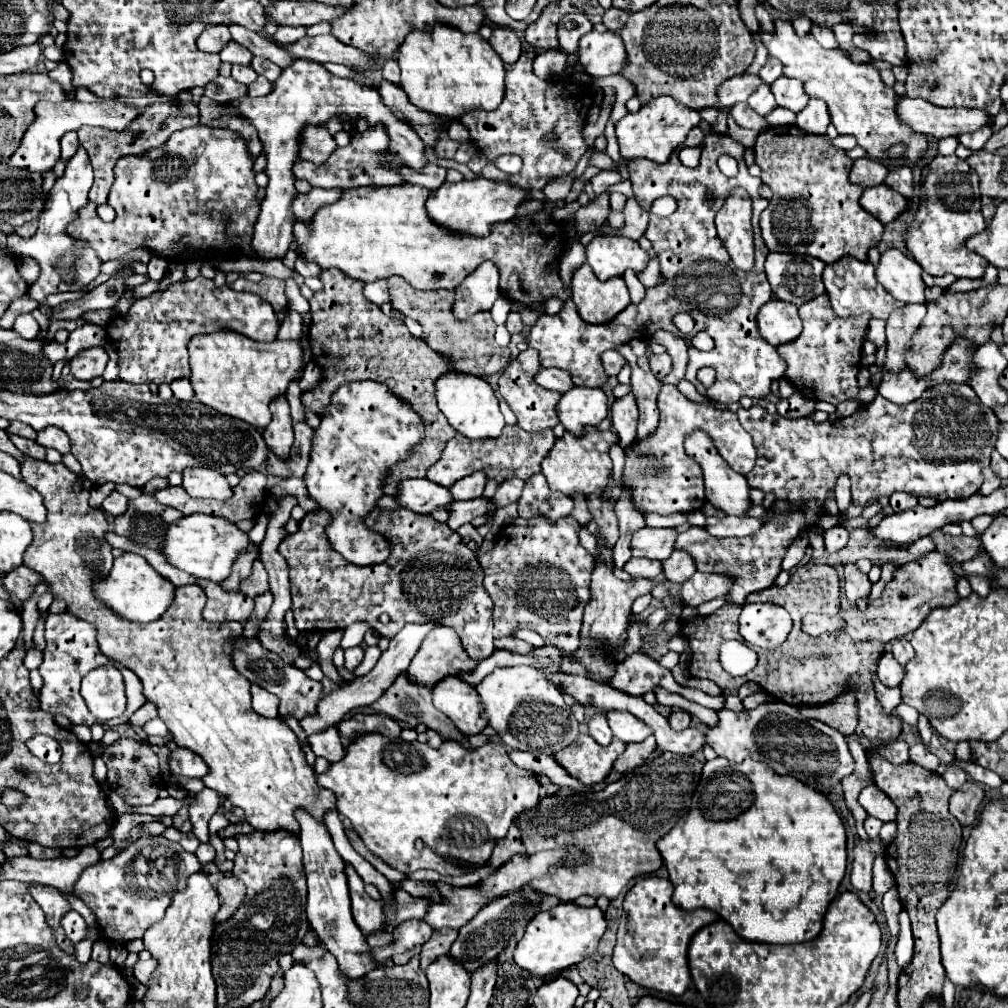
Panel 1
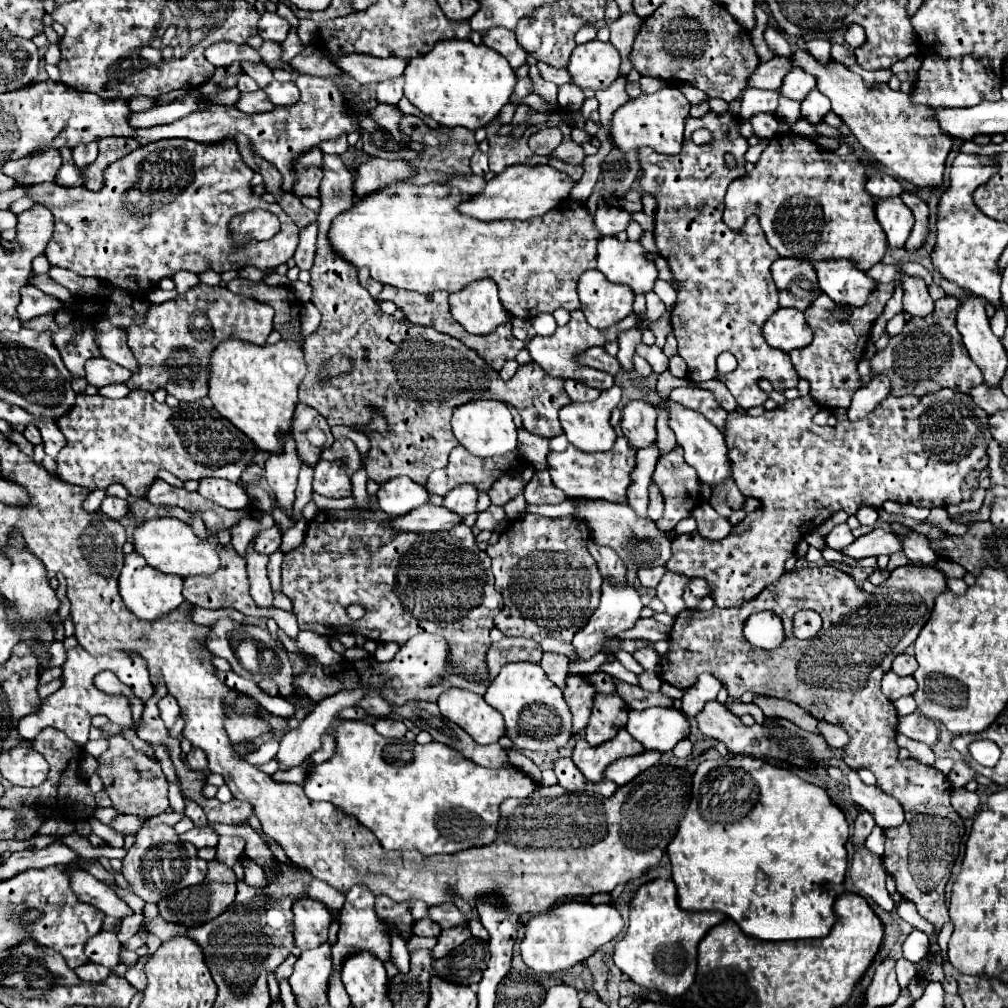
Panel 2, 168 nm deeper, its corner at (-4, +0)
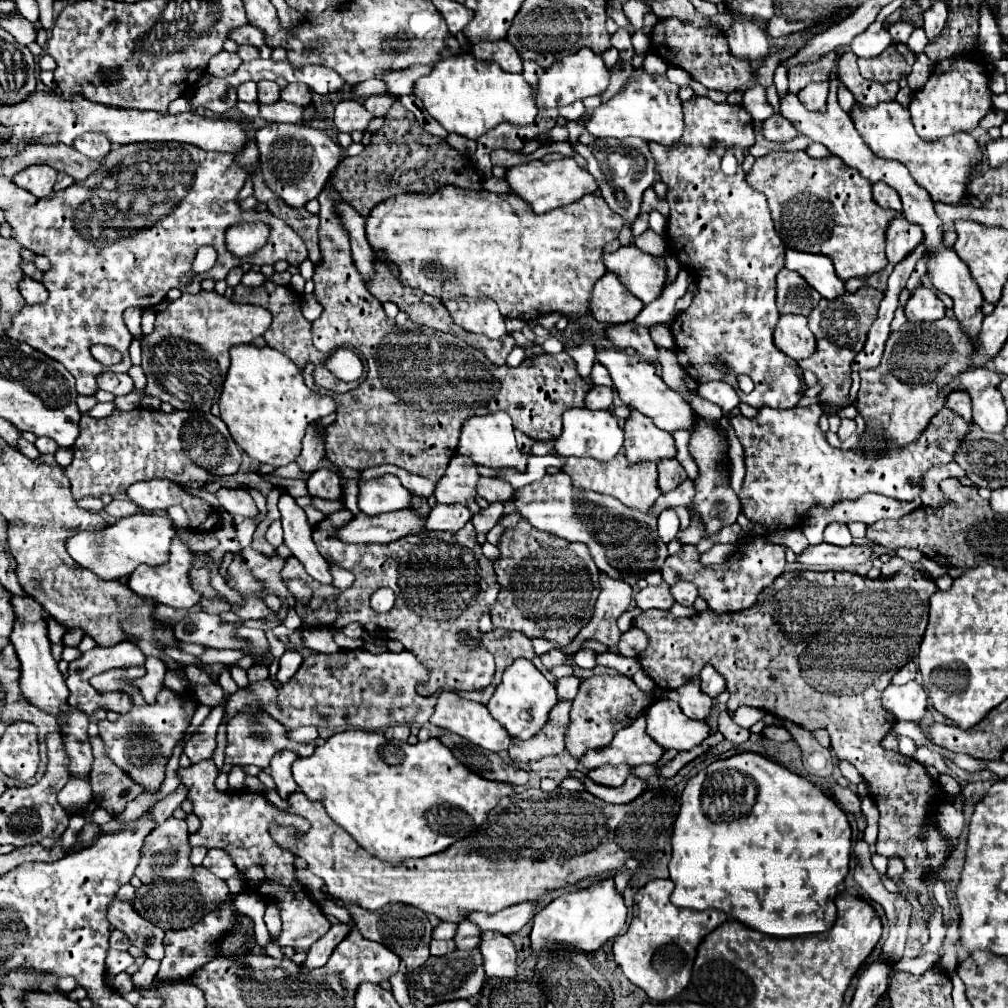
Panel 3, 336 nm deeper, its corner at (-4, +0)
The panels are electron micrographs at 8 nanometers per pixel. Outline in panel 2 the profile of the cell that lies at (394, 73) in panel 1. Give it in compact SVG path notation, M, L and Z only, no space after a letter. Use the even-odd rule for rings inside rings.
M402 75L400 77L394 77L394 79L388 79L384 83L380 83L380 87L376 87L376 97L378 97L378 103L388 103L388 105L396 105L404 95L402 95Z

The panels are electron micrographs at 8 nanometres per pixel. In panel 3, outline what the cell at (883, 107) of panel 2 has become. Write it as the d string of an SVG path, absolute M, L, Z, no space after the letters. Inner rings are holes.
M880 103L878 107L852 107L852 121L862 139L866 139L868 147L886 159L896 159L908 167L912 179L932 195L934 203L948 203L948 205L974 205L980 207L980 199L968 193L970 177L982 167L982 151L976 139L970 133L950 135L948 139L938 139L934 143L926 143L914 131L910 121L908 107L900 103Z

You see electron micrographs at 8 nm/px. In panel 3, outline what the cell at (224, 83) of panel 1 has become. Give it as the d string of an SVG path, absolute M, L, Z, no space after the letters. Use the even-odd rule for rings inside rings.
M278 101L272 105L260 105L260 117L270 123L300 123L302 121L302 107Z

